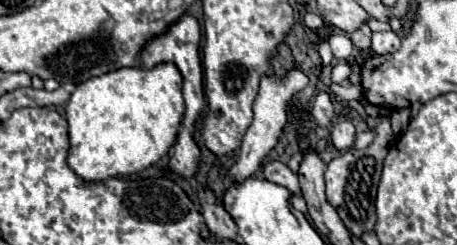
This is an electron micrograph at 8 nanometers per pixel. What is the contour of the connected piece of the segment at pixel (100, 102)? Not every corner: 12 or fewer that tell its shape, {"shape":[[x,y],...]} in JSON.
{"shape":[[173,62],[119,68],[69,98],[83,180],[155,164],[183,124]]}

